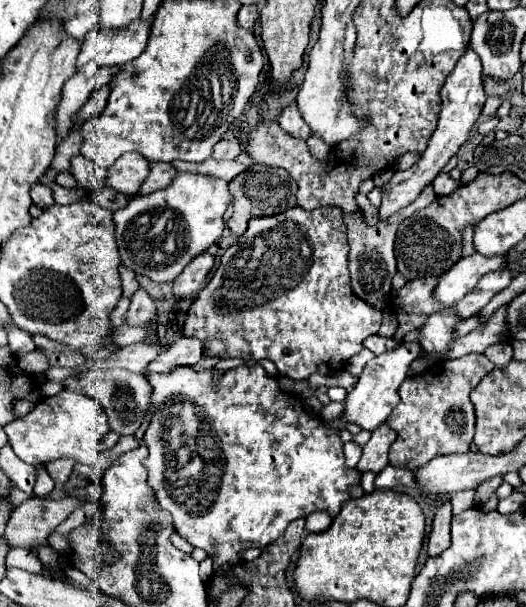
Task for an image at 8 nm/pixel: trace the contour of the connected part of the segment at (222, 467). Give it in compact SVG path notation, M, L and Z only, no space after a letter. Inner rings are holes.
M259 364L253 366L239 366L235 370L229 370L221 376L219 386L211 386L211 370L205 372L195 372L191 366L189 368L175 368L173 372L167 372L165 376L149 376L149 384L153 386L153 396L151 396L151 406L155 408L155 414L151 416L149 428L145 432L145 446L149 448L149 456L145 458L145 468L149 472L149 486L157 492L159 498L159 506L163 510L169 510L173 516L173 526L175 532L179 536L183 536L191 546L201 548L207 552L207 556L213 560L213 568L215 574L223 574L223 572L231 572L233 564L241 562L241 552L247 548L265 548L267 544L271 544L273 540L277 540L285 528L289 526L289 522L297 520L297 518L305 518L315 510L325 510L329 516L337 516L339 508L343 502L349 500L349 486L357 486L361 472L357 470L349 470L345 466L345 456L343 456L343 442L339 438L337 432L325 428L327 424L317 416L317 414L309 414L305 410L305 402L297 396L289 396L283 394L277 386L277 378L269 378L265 374L265 370ZM179 446L185 446L189 450L187 460L179 460L179 456L167 456L165 452L173 452Z

